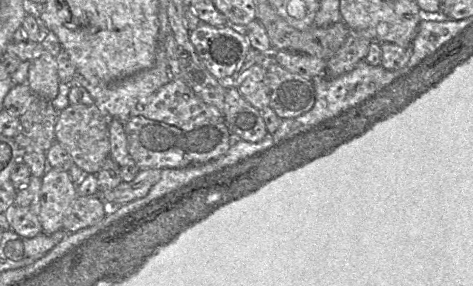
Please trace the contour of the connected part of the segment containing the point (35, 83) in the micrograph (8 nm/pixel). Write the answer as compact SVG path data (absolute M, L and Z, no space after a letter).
M39 23L38 42L34 49L34 58L30 60L26 84L32 92L51 101L58 94L59 78L56 58L41 46L41 41L48 32L48 28Z

